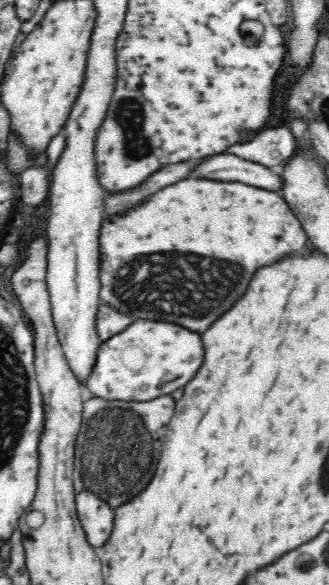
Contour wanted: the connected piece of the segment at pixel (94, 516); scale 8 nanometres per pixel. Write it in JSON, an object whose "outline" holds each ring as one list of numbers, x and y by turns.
{"outline":[[86,489,76,494,75,504,88,541,96,549,101,549,112,533,115,508]]}

